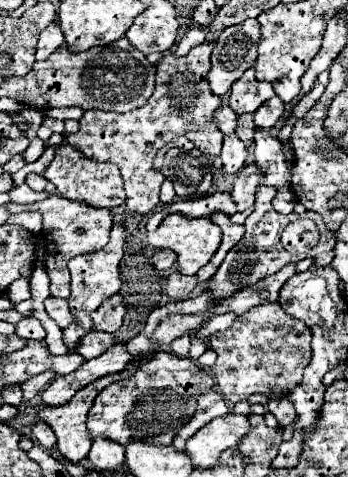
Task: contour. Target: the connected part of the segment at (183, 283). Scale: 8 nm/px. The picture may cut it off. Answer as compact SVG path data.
M172 272L166 278L166 294L170 300L184 300L190 296L190 292L196 288L196 278L194 276L184 276L180 272Z

